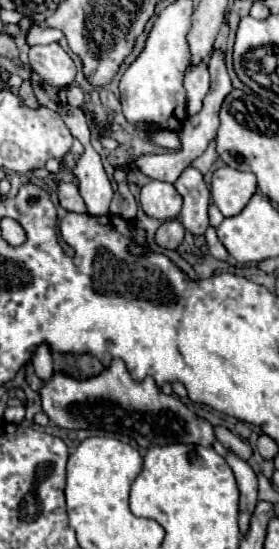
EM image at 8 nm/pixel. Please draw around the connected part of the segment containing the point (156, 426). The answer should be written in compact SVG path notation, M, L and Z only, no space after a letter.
M113 358L101 374L85 380L75 380L65 372L53 372L51 380L43 384L39 394L43 412L59 428L97 428L117 432L129 436L141 448L165 446L175 442L211 446L215 440L213 426L207 420L193 414L175 394L163 394L153 378L145 378L141 382L133 380L121 358Z

